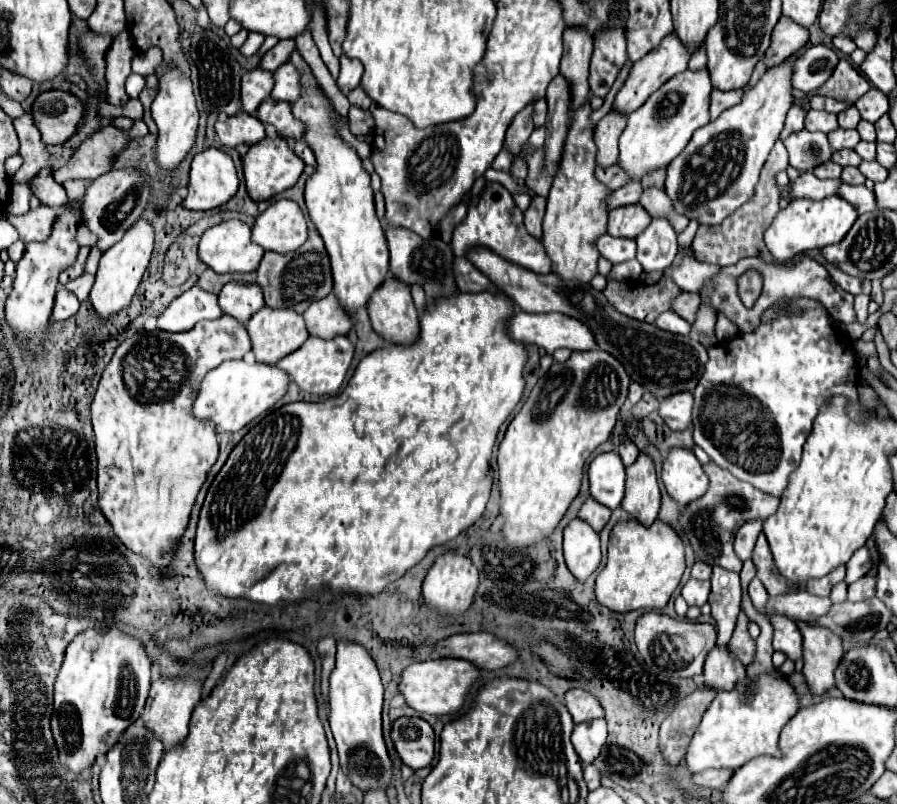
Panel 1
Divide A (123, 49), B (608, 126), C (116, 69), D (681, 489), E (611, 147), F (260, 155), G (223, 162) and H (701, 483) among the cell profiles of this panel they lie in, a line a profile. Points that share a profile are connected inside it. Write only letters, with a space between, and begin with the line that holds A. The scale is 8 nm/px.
A C
B E
D H
F
G

